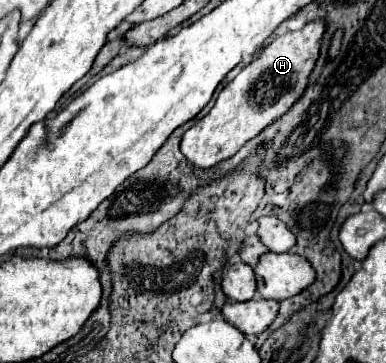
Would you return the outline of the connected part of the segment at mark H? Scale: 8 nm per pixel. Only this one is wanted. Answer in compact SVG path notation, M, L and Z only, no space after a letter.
M316 19L298 31L288 31L270 43L262 55L240 71L230 83L226 83L210 113L184 133L180 149L186 159L200 169L208 169L222 159L232 157L248 139L256 137L266 125L284 115L306 87L308 75L318 59L324 29L324 21Z

